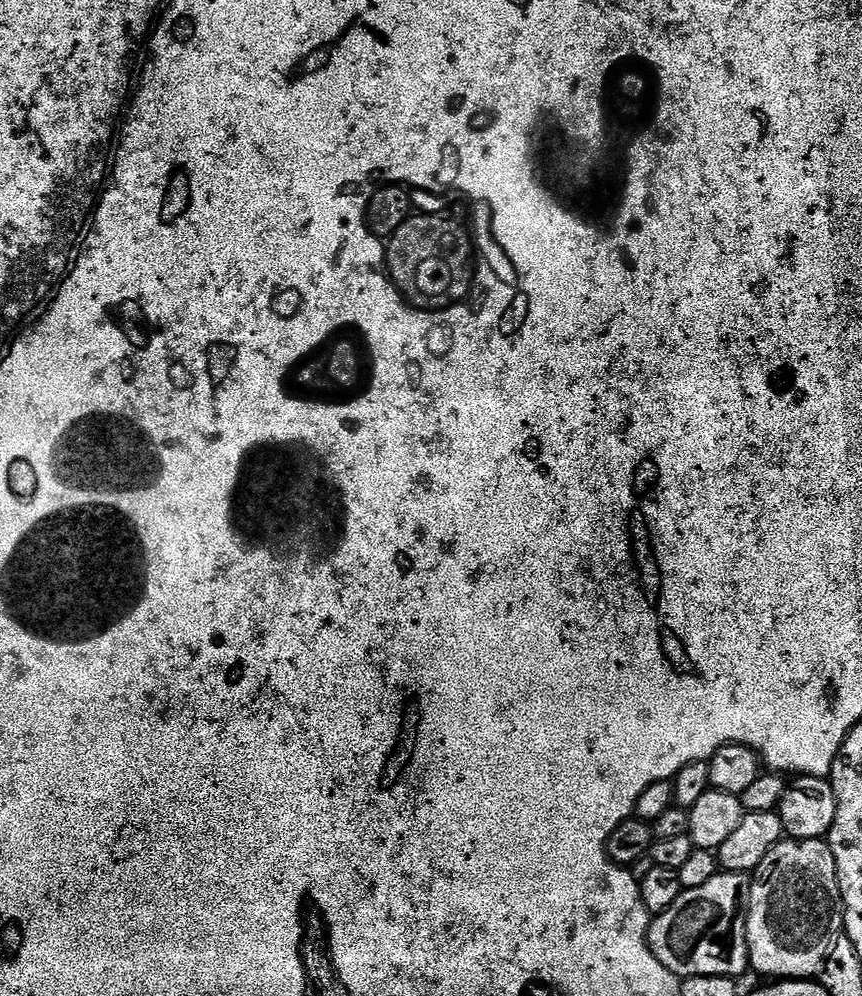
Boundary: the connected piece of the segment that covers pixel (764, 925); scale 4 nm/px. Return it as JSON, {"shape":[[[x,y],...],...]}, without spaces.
{"shape":[[[785,838],[775,844],[770,854],[762,858],[756,871],[751,873],[746,888],[744,937],[748,943],[749,965],[768,976],[764,978],[806,980],[815,977],[828,957],[830,937],[833,935],[832,919],[835,916],[837,919],[839,898],[840,883],[836,880],[834,854],[823,839],[795,841]]]}

